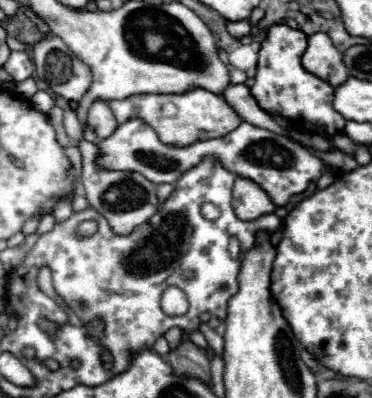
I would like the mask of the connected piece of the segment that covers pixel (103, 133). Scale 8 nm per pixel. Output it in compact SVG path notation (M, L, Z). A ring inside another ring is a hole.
M94 101L92 103L92 107L88 111L88 127L96 133L96 137L100 141L108 139L116 131L118 123L116 123L106 101Z

